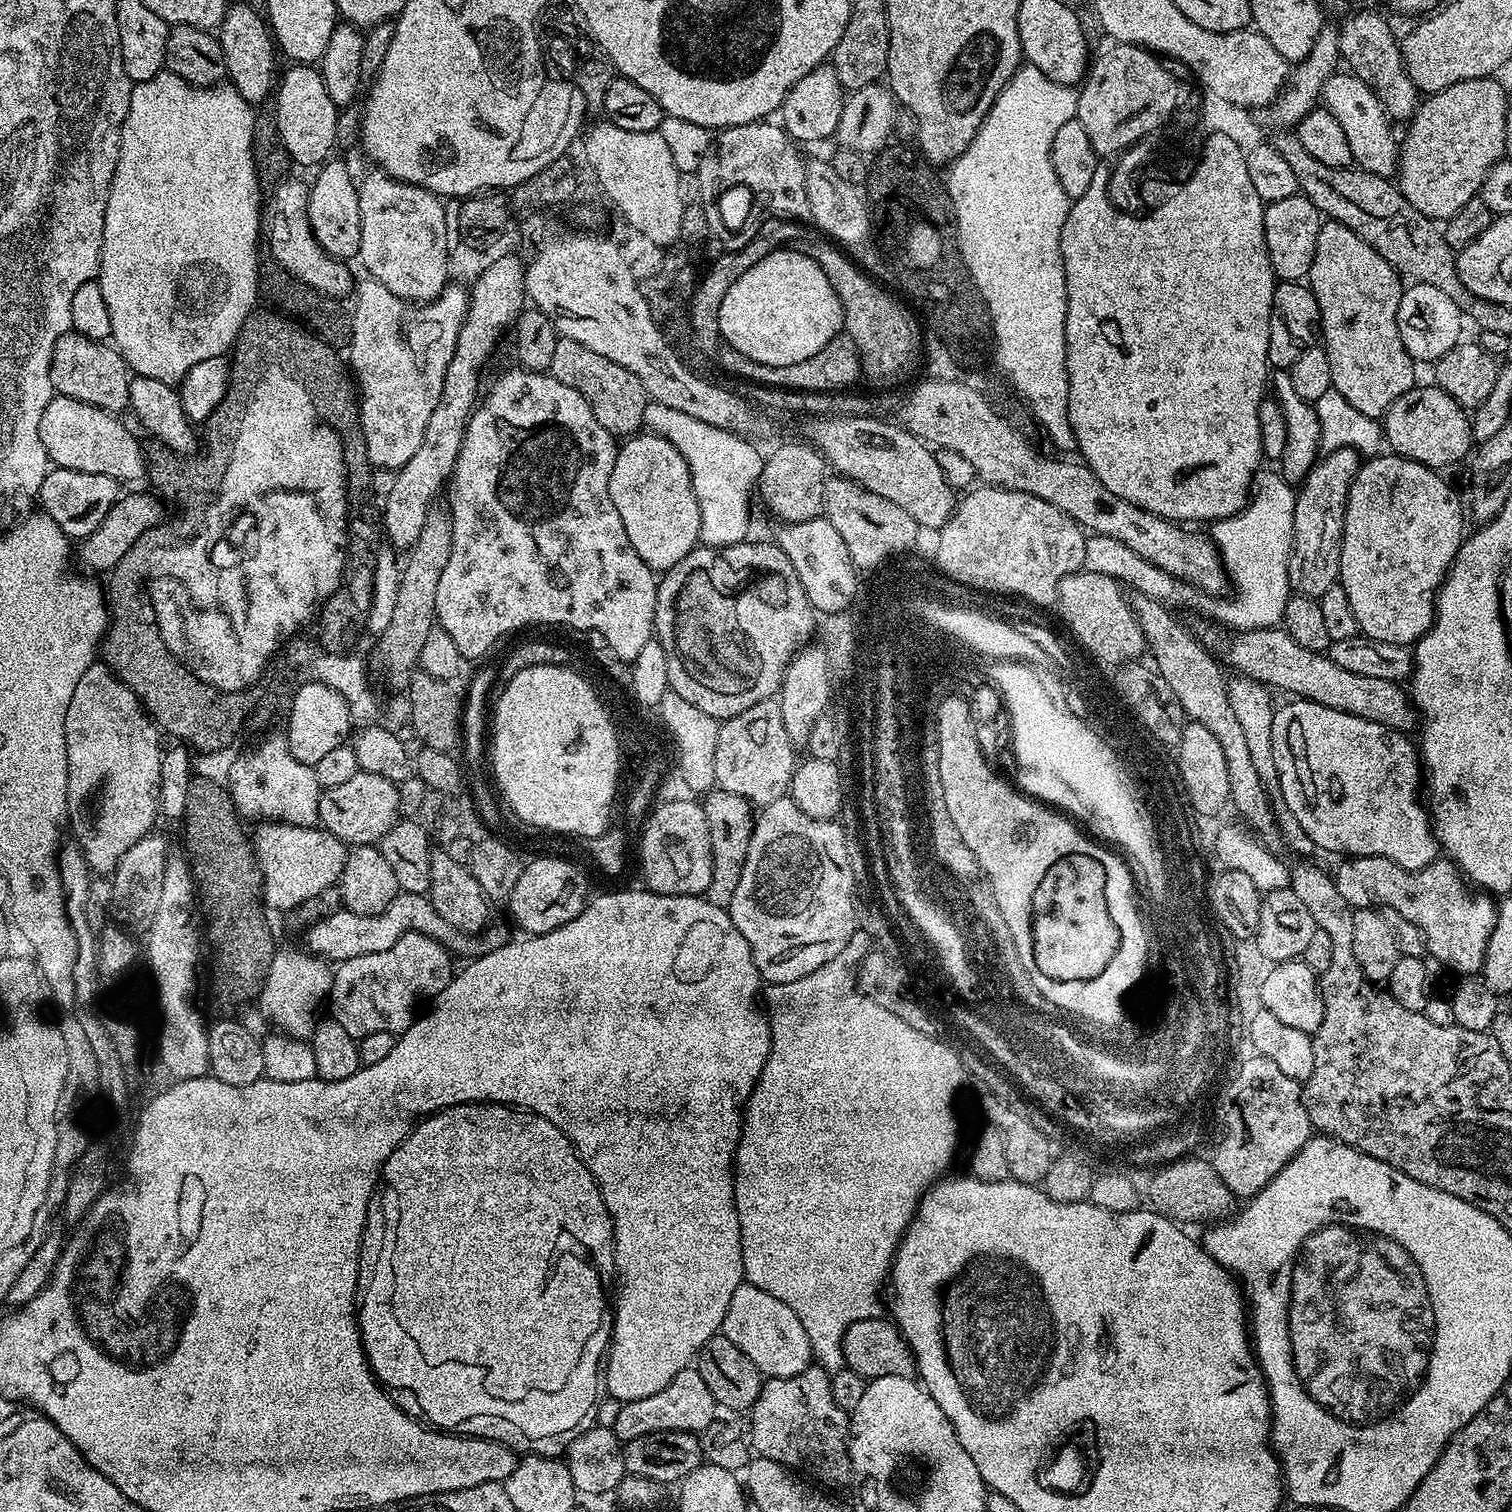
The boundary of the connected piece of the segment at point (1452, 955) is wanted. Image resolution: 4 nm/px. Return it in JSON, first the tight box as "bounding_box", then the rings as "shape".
{"bounding_box":[1334,856,1498,978],"shape":[[[1354,856],[1341,861],[1334,871],[1334,879],[1338,894],[1346,898],[1353,910],[1361,907],[1362,902],[1381,900],[1384,908],[1398,910],[1398,914],[1410,918],[1424,932],[1424,947],[1429,957],[1432,955],[1452,972],[1461,972],[1459,975],[1464,978],[1483,969],[1498,904],[1488,894],[1471,896],[1464,873],[1451,860],[1438,858],[1417,872],[1402,870],[1390,858],[1381,856]]]}

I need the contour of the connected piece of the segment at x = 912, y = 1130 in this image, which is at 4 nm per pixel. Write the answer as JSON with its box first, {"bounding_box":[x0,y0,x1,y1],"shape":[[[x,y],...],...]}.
{"bounding_box":[734,934,958,1374],"shape":[[[854,934],[850,942],[826,966],[818,966],[814,974],[806,974],[806,978],[798,978],[789,984],[777,984],[770,1007],[770,1023],[772,1025],[772,1045],[766,1058],[766,1066],[762,1066],[762,1074],[756,1083],[756,1089],[750,1094],[748,1103],[742,1113],[740,1141],[736,1147],[734,1161],[734,1202],[738,1210],[738,1226],[742,1238],[742,1262],[744,1263],[744,1280],[758,1286],[758,1290],[766,1290],[766,1294],[778,1298],[778,1302],[786,1302],[794,1314],[798,1314],[798,1322],[802,1322],[802,1330],[806,1330],[806,1338],[810,1338],[812,1359],[825,1372],[831,1374],[844,1368],[842,1354],[842,1338],[850,1326],[859,1320],[875,1320],[881,1315],[880,1291],[885,1291],[886,1281],[892,1270],[892,1259],[896,1257],[896,1249],[900,1247],[900,1239],[914,1218],[917,1206],[924,1193],[949,1171],[952,1159],[958,1150],[958,1140],[926,1140],[926,1104],[932,1102],[932,1090],[940,1090],[940,1086],[956,1086],[956,1060],[940,1048],[940,1044],[932,1044],[932,1040],[924,1040],[924,1036],[916,1036],[912,1028],[904,1028],[896,1016],[888,1016],[884,1008],[870,1004],[870,1010],[864,1010],[864,1018],[828,1018],[828,1026],[808,1026],[814,1020],[798,1018],[792,1004],[792,988],[857,988],[860,961],[870,950],[867,936]]]}

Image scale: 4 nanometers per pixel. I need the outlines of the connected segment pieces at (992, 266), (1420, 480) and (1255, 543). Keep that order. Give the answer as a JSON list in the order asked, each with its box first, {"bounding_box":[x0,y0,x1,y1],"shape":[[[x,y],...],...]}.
[{"bounding_box":[951,64,1077,454],"shape":[[[1026,64],[1017,69],[1015,75],[1012,76],[1010,82],[1003,88],[1000,92],[998,98],[992,104],[990,111],[988,111],[988,117],[982,122],[982,126],[978,130],[977,137],[974,138],[970,142],[969,149],[966,150],[964,154],[956,161],[953,170],[951,171],[951,197],[955,197],[956,206],[959,209],[960,215],[960,228],[963,228],[963,246],[964,246],[964,254],[967,256],[968,264],[972,265],[972,271],[976,273],[976,279],[980,281],[980,284],[983,285],[983,289],[986,290],[988,303],[992,306],[993,316],[996,319],[996,331],[999,337],[1000,344],[1000,361],[1004,364],[1004,368],[1007,368],[1008,373],[1012,376],[1012,379],[1016,380],[1017,388],[1020,388],[1022,392],[1024,392],[1024,396],[1028,398],[1028,402],[1031,405],[1033,411],[1036,413],[1036,416],[1039,416],[1041,423],[1045,424],[1043,435],[1046,436],[1049,433],[1052,433],[1052,437],[1047,439],[1047,443],[1051,445],[1051,447],[1056,447],[1060,454],[1072,454],[1077,451],[1076,439],[1074,438],[1074,432],[1072,427],[1070,426],[1070,420],[1068,418],[1068,394],[1069,394],[1069,386],[1068,386],[1068,371],[1066,370],[1066,310],[1068,307],[1066,306],[1066,274],[1064,273],[1064,263],[1062,262],[1062,246],[1060,243],[1062,242],[1062,226],[1066,222],[1066,218],[1068,217],[1068,210],[1070,207],[1070,201],[1068,195],[1066,194],[1066,190],[1062,186],[1062,182],[1058,182],[1058,178],[1054,174],[1054,166],[1052,165],[1052,143],[1054,142],[1054,138],[1058,134],[1058,130],[1062,130],[1062,126],[1066,126],[1066,122],[1070,122],[1075,119],[1076,110],[1077,110],[1077,91],[1070,87],[1069,85],[1064,85],[1060,83],[1054,82],[1052,79],[1046,77],[1040,70],[1036,67]]]},{"bounding_box":[1338,455,1466,646],"shape":[[[1387,455],[1365,459],[1348,491],[1340,551],[1346,566],[1340,569],[1338,583],[1346,590],[1346,598],[1350,598],[1350,607],[1363,635],[1378,642],[1412,646],[1428,633],[1436,618],[1436,594],[1466,539],[1466,508],[1460,505],[1459,494],[1440,477],[1443,475],[1437,469],[1404,456]]]},{"bounding_box":[1084,471,1297,630],"shape":[[[1257,471],[1252,479],[1250,499],[1243,510],[1211,525],[1210,538],[1224,560],[1224,570],[1228,573],[1231,587],[1236,587],[1236,597],[1233,600],[1220,600],[1224,598],[1217,598],[1212,594],[1201,595],[1192,585],[1166,574],[1166,570],[1134,554],[1130,546],[1122,546],[1122,542],[1105,536],[1092,534],[1085,539],[1084,568],[1094,574],[1106,574],[1119,580],[1121,585],[1142,594],[1150,594],[1150,598],[1169,606],[1185,604],[1188,608],[1196,608],[1200,604],[1206,615],[1213,616],[1218,623],[1225,624],[1228,628],[1236,628],[1232,630],[1277,627],[1283,621],[1290,595],[1288,567],[1292,553],[1297,489],[1279,471],[1264,471]]]}]

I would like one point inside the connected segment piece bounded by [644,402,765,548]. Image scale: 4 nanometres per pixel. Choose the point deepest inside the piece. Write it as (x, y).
(725, 469)

